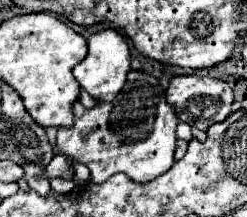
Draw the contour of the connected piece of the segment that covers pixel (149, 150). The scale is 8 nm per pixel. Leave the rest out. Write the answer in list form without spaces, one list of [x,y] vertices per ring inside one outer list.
[[[130,70],[126,86],[118,92],[118,98],[114,98],[114,102],[96,102],[96,106],[90,110],[84,108],[80,102],[74,102],[72,110],[74,124],[70,128],[58,128],[56,148],[60,150],[60,154],[72,158],[74,162],[86,164],[90,170],[90,182],[102,184],[116,172],[124,172],[134,182],[150,182],[152,178],[164,174],[172,166],[176,150],[178,116],[174,114],[174,106],[168,106],[164,90],[152,74]]]

